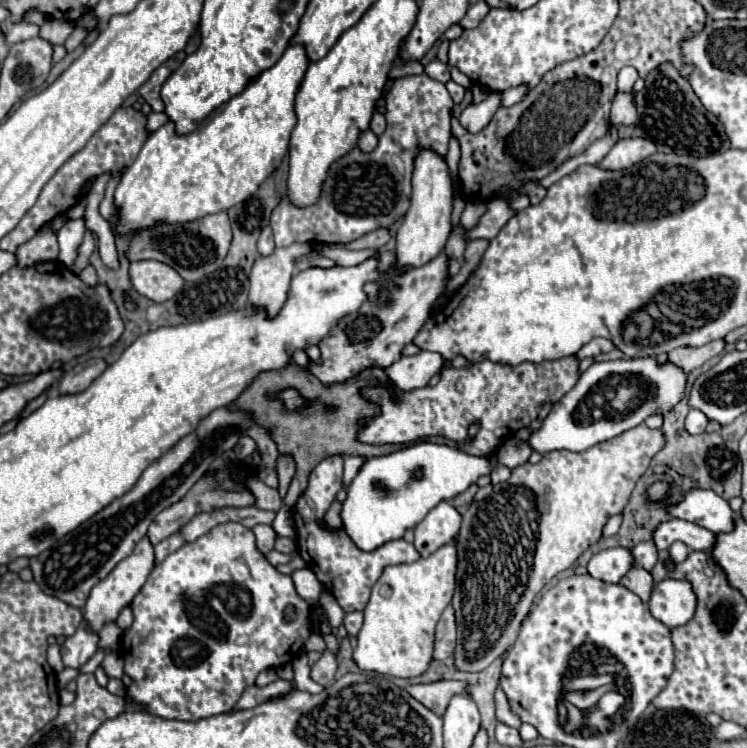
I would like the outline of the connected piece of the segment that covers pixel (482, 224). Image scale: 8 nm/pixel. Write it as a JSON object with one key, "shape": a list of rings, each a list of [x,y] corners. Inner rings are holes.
{"shape":[[[493,199],[487,203],[487,211],[479,219],[479,223],[473,229],[465,229],[463,237],[465,237],[465,241],[495,239],[495,235],[507,225],[507,221],[513,215],[517,215],[517,211],[509,203],[505,203],[503,199]]]}

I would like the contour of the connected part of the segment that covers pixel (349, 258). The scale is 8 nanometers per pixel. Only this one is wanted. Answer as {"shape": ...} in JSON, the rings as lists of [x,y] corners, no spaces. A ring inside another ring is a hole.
{"shape":[[[323,245],[321,249],[317,249],[323,257],[333,259],[337,265],[341,267],[353,267],[363,263],[365,259],[373,257],[377,251],[375,249],[361,249],[361,251],[351,251],[351,249],[343,249],[343,247],[335,247],[335,245]]]}

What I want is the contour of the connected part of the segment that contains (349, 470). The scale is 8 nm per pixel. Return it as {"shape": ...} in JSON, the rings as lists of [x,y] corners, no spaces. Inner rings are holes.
{"shape":[[[347,455],[347,457],[345,457],[345,475],[343,475],[345,485],[349,485],[349,483],[351,483],[351,479],[357,475],[357,471],[359,471],[361,463],[363,463],[363,459],[361,459],[361,457],[351,457],[351,455]]]}

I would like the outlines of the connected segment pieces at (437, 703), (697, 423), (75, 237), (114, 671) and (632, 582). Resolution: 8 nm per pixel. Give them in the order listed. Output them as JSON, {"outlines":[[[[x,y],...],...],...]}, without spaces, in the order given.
{"outlines":[[[[437,681],[427,685],[409,685],[409,695],[423,703],[429,711],[443,717],[453,695],[469,695],[469,685],[463,681]]],[[[691,409],[689,415],[687,415],[687,419],[685,419],[685,429],[687,429],[691,435],[697,435],[697,433],[703,433],[703,431],[705,431],[707,423],[709,423],[709,419],[707,419],[707,415],[705,415],[703,411]]],[[[83,217],[69,219],[57,231],[57,239],[59,239],[59,247],[61,247],[61,253],[59,253],[59,261],[61,263],[73,263],[73,259],[77,255],[77,247],[81,245],[85,231],[87,231],[87,227],[85,227],[85,219]]],[[[107,653],[101,667],[103,667],[107,677],[121,679],[121,675],[123,675],[123,659],[119,655],[115,655],[115,653]]],[[[633,567],[627,571],[627,575],[619,581],[623,587],[627,587],[629,591],[633,591],[643,603],[647,603],[647,595],[651,597],[651,589],[653,589],[653,579],[651,573],[647,573],[645,569]]]]}

